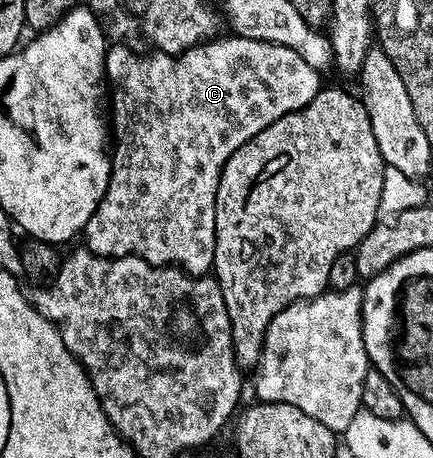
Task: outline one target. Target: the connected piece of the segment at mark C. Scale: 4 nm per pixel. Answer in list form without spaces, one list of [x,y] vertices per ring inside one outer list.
[[[227,35],[209,38],[204,43],[196,44],[193,48],[188,48],[179,54],[169,54],[156,50],[151,53],[153,56],[143,56],[142,53],[131,52],[128,48],[109,47],[107,49],[104,58],[104,75],[107,87],[110,89],[110,128],[114,133],[114,147],[110,152],[112,173],[108,176],[106,194],[102,194],[102,202],[98,202],[90,222],[86,222],[82,233],[83,243],[94,254],[109,258],[113,256],[141,256],[148,264],[183,268],[191,276],[202,276],[213,271],[214,242],[216,241],[216,231],[214,230],[216,195],[220,185],[220,172],[224,168],[224,164],[230,158],[230,154],[234,154],[234,150],[238,150],[238,146],[242,146],[254,134],[266,130],[268,124],[311,104],[312,99],[318,95],[322,87],[321,73],[312,69],[310,62],[298,58],[298,54],[294,54],[294,50],[270,42],[251,40],[245,36]]]

